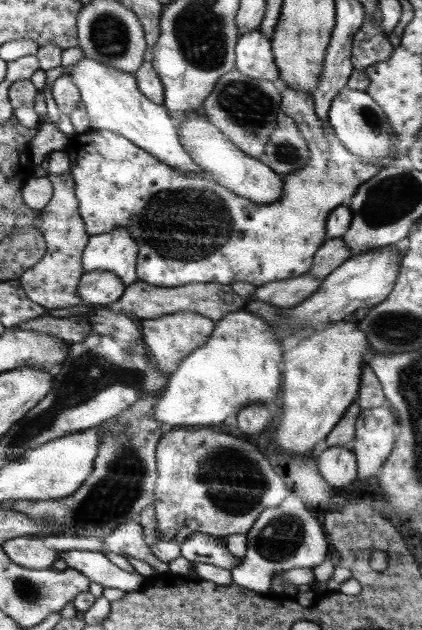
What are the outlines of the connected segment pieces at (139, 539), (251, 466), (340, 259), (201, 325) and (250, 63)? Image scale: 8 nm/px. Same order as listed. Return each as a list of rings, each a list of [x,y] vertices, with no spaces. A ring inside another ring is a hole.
[[[132,520],[117,526],[108,536],[103,537],[102,552],[114,552],[122,556],[133,556],[148,562],[160,574],[168,575],[169,566],[158,560],[150,550],[150,544],[144,539],[143,526]]]
[[[166,428],[164,436],[158,441],[155,461],[155,525],[159,540],[164,542],[175,540],[181,544],[196,533],[208,534],[216,539],[224,539],[229,534],[247,533],[265,508],[278,506],[290,494],[282,478],[274,474],[272,466],[256,446],[212,429]]]
[[[342,238],[326,239],[313,256],[312,266],[307,274],[323,280],[349,259],[348,255],[349,248]]]
[[[182,311],[174,314],[162,315],[155,319],[141,319],[143,337],[153,358],[153,363],[167,376],[179,368],[179,362],[186,358],[196,348],[202,346],[212,334],[215,321],[210,317]]]
[[[259,29],[239,36],[235,46],[235,69],[253,79],[269,80],[279,85],[271,40]]]

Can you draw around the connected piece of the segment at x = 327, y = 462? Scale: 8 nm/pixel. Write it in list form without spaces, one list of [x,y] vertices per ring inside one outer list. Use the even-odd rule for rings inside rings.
[[[354,438],[347,444],[345,444],[342,447],[321,447],[316,452],[316,458],[317,461],[317,467],[318,472],[320,473],[320,476],[330,485],[333,486],[334,489],[336,489],[336,495],[337,496],[337,489],[342,488],[342,486],[348,486],[350,482],[354,482],[354,478],[357,478],[357,460],[355,457],[355,453],[352,452],[352,447],[354,444]]]

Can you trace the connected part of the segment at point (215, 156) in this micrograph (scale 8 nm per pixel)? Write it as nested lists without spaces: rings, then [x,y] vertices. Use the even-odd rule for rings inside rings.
[[[201,111],[192,113],[183,123],[177,123],[177,128],[184,151],[188,152],[192,161],[202,168],[203,172],[211,176],[215,184],[257,204],[274,203],[284,194],[282,175],[274,172],[262,159],[246,156],[238,150],[236,144],[228,140],[216,126],[210,124]]]

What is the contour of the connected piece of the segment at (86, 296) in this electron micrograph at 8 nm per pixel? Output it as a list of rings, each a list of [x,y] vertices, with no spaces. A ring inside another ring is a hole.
[[[88,272],[80,279],[77,293],[88,306],[106,306],[116,302],[123,295],[125,287],[122,279],[113,272]]]

